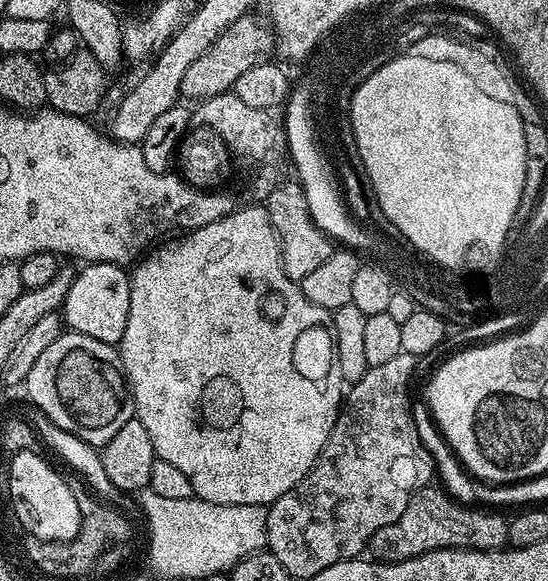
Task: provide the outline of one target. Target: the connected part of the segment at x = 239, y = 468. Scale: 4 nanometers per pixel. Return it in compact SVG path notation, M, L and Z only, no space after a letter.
M253 204L257 205L249 205L246 209L234 208L233 212L215 223L207 223L161 243L166 245L158 244L150 248L132 266L131 311L127 315L127 331L123 331L119 352L123 372L133 394L136 420L147 427L154 454L160 460L179 467L179 471L183 471L183 475L191 479L194 494L207 503L268 507L275 499L287 495L287 491L297 486L316 463L337 422L337 415L343 404L343 382L337 362L337 348L333 342L333 318L330 310L315 307L315 303L311 303L311 299L303 295L300 284L286 275L281 266L281 252L277 236L271 227L271 219L264 204Z

